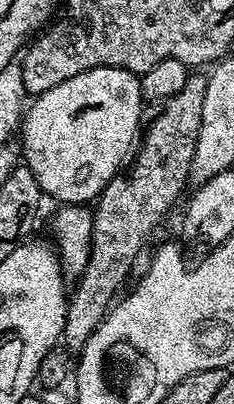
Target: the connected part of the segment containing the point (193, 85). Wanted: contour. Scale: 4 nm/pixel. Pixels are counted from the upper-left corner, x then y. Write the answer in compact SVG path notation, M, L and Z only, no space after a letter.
M192 75L188 79L188 83L184 83L182 90L176 91L176 95L160 102L159 109L162 110L151 121L149 118L141 130L140 144L133 154L132 164L125 170L124 175L113 177L108 183L108 187L104 187L104 191L96 199L96 204L92 209L94 227L92 229L88 267L78 278L76 283L78 287L75 291L73 288L73 291L69 294L66 306L61 344L71 354L81 353L84 343L88 343L92 331L106 318L106 314L110 312L116 298L123 292L122 284L129 279L130 272L133 271L134 264L137 263L138 256L141 255L142 248L146 245L146 240L153 235L154 228L165 219L166 212L177 203L178 196L181 195L182 191L185 188L187 190L190 180L190 168L192 167L192 155L196 155L196 139L200 135L200 123L204 115L205 90L206 77Z

